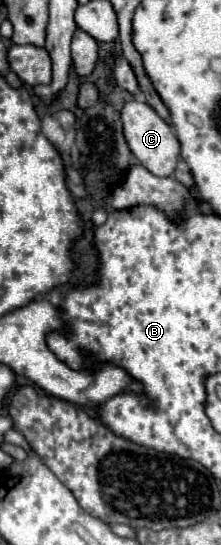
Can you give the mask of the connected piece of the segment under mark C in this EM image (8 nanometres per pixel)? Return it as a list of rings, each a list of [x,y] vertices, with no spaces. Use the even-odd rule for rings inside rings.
[[[130,99],[124,103],[120,117],[124,123],[126,143],[132,151],[132,155],[136,157],[136,161],[158,177],[170,177],[178,163],[178,155],[180,155],[180,143],[178,143],[172,127],[148,103],[140,103],[136,99]]]

